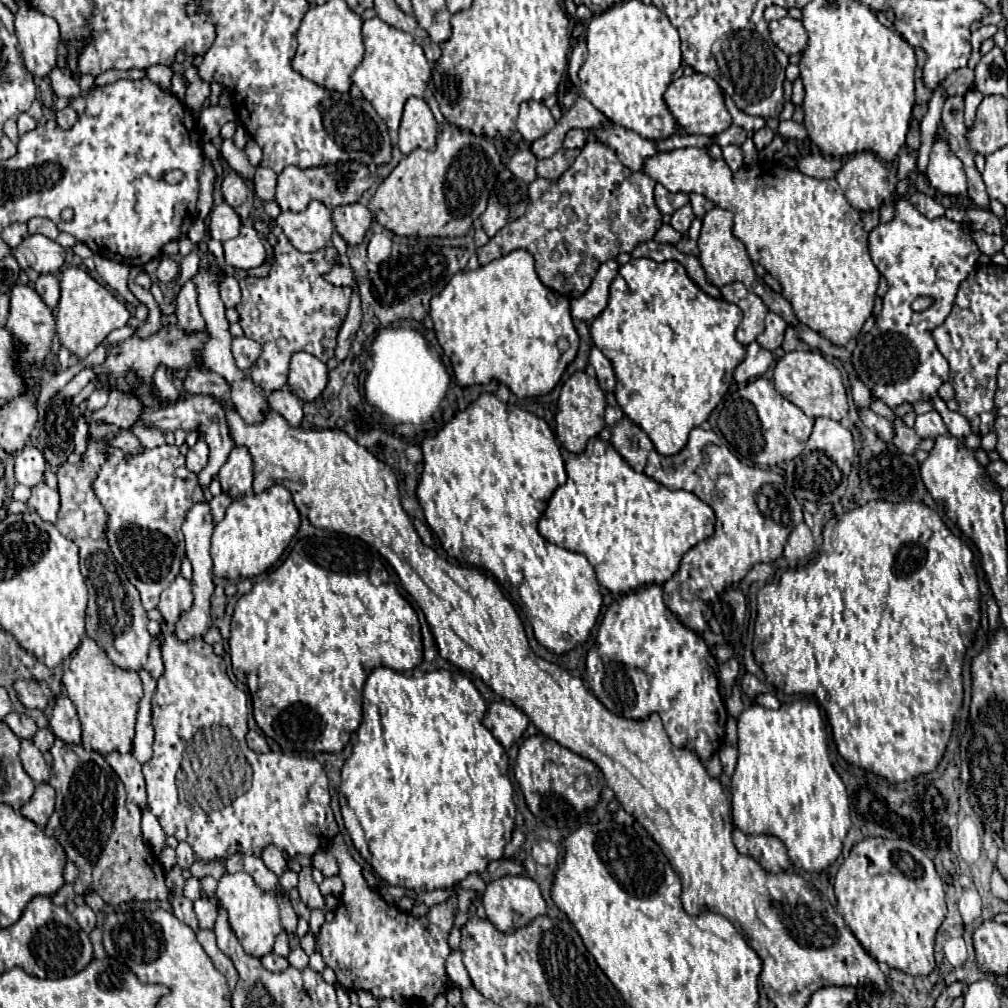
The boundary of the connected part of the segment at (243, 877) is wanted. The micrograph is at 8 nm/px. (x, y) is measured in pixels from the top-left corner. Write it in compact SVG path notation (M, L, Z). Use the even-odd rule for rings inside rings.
M224 873L218 881L216 901L228 913L230 927L248 955L264 957L272 953L274 939L282 931L282 923L278 915L278 903L270 893L262 891L248 873Z

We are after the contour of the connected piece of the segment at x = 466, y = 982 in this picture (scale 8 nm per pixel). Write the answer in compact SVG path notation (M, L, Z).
M459 949L451 952L446 960L446 972L449 980L460 990L472 985L471 979L462 961L462 954Z

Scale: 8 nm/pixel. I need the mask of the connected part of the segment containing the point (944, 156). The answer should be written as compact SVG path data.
M938 127L938 141L932 147L926 177L930 185L942 195L964 195L966 193L966 173L960 159L944 143L942 127Z

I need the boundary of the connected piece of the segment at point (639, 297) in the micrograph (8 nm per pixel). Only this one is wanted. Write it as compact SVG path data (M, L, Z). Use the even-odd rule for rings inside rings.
M632 259L628 261L628 265L620 267L620 277L616 277L610 285L610 299L608 299L608 305L606 309L592 321L590 325L590 333L592 333L592 341L594 345L610 359L612 367L614 367L614 373L618 377L618 383L616 383L616 401L618 405L622 407L622 411L626 413L626 417L636 423L638 427L642 427L642 431L650 437L650 441L654 443L656 451L660 455L676 455L688 441L688 433L702 425L708 415L714 411L714 407L720 403L720 399L724 397L724 393L728 391L730 383L732 383L732 371L736 369L736 365L744 359L744 345L736 341L734 333L736 333L736 327L740 325L740 307L736 307L734 303L728 303L724 299L712 299L710 295L704 295L704 291L700 291L700 287L696 287L696 283L692 283L692 279L688 279L686 275L686 269L678 263L678 261L652 261L652 259ZM622 275L638 275L638 287L632 291L628 287L628 281L622 277Z

